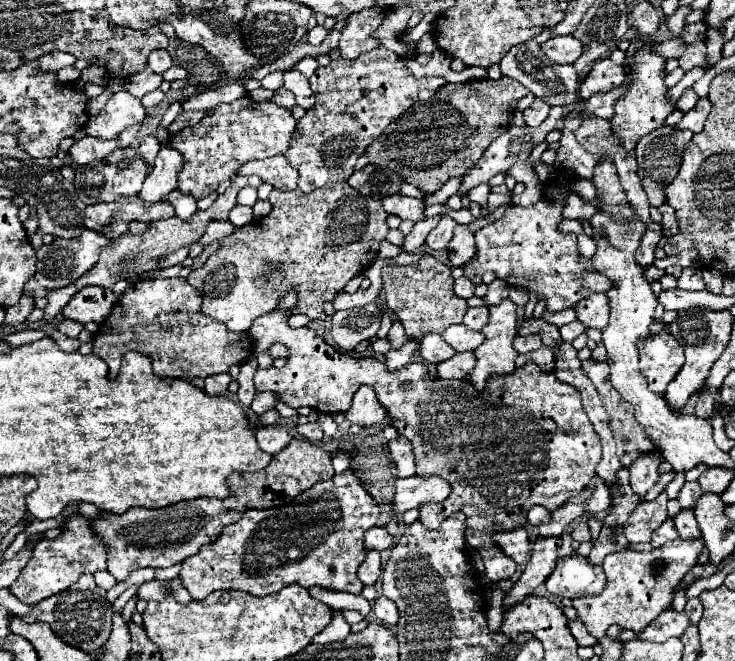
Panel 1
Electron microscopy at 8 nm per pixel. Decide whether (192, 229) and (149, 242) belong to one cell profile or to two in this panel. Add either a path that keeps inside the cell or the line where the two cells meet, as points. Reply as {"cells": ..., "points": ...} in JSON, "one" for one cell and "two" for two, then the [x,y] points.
{"cells":"one","points":[[170,239]]}

